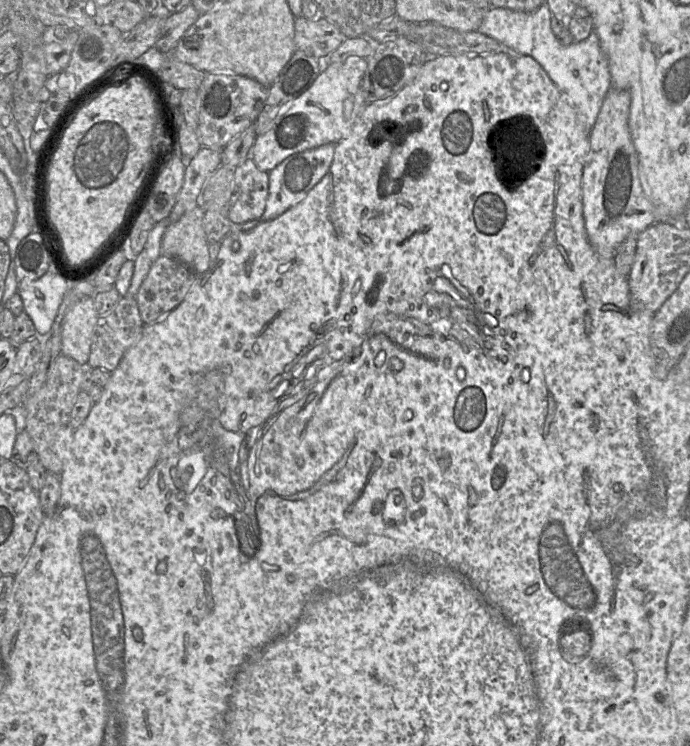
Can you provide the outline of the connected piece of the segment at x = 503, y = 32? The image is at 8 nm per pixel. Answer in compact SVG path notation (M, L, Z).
M546 2L533 12L490 7L485 10L483 22L477 31L522 55L534 58L571 107L585 118L584 128L587 133L591 133L604 98L611 87L607 57L594 30L583 41L574 42L569 46L561 45L551 30L551 16L552 13Z

